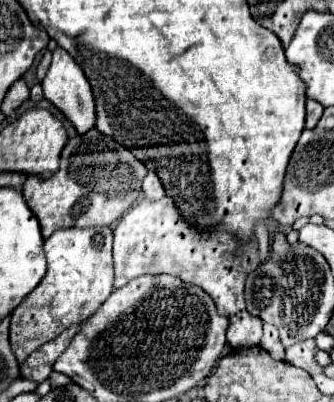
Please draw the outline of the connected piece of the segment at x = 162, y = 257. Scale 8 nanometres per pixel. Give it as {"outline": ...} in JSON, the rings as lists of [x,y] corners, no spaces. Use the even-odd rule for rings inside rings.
{"outline":[[[163,197],[161,201],[141,199],[139,203],[135,203],[127,213],[123,213],[113,235],[115,289],[145,273],[167,273],[179,277],[181,281],[197,285],[211,295],[211,299],[217,305],[217,311],[229,319],[227,341],[233,349],[259,345],[263,335],[261,321],[247,313],[243,301],[245,279],[259,265],[255,239],[245,247],[237,247],[235,237],[227,231],[219,229],[211,233],[199,233],[187,221],[181,219],[177,207],[173,205],[173,199],[169,197]]]}

